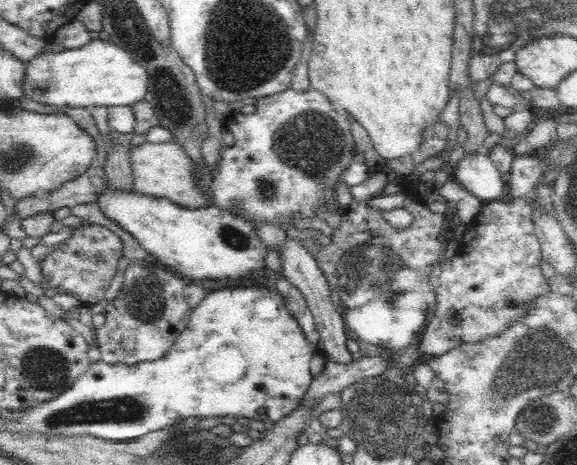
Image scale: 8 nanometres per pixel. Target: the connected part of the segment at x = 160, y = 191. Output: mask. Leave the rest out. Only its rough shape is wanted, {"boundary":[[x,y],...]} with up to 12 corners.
{"boundary":[[175,141],[133,145],[135,191],[187,208],[211,204],[192,187]]}

